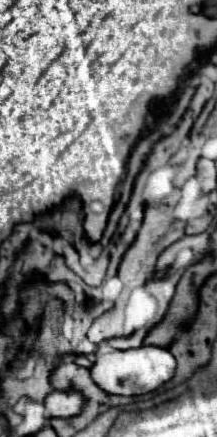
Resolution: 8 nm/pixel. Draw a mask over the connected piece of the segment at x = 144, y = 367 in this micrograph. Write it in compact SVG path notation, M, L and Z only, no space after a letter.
M137 347L125 351L111 351L97 355L91 367L91 379L103 391L113 395L143 395L155 391L159 385L167 383L175 373L175 357L171 357L169 349L159 347Z

